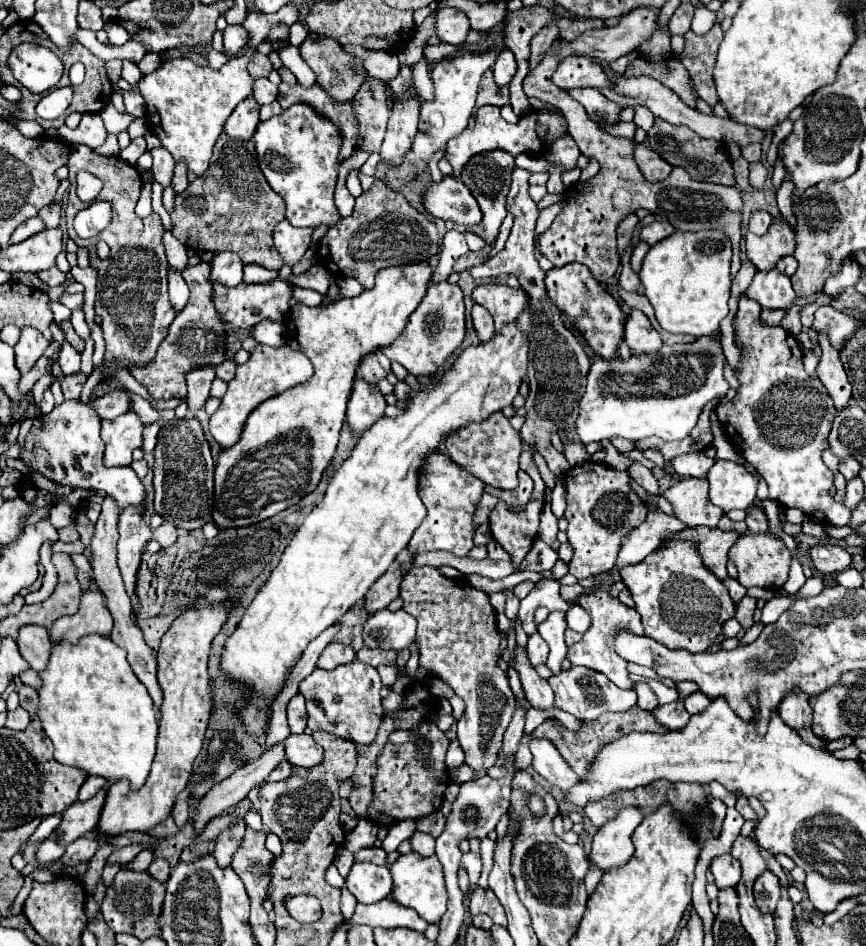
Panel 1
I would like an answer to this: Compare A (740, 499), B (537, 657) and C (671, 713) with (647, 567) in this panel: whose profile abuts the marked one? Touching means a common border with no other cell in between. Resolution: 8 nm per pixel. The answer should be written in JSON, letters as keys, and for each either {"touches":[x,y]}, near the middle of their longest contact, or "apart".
{"A":"apart","B":"apart","C":"apart"}

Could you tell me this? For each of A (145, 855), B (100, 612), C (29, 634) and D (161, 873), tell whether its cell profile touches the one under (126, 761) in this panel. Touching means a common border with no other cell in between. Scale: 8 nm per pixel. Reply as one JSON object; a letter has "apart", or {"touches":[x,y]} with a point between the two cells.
{"A":"apart","B":{"touches":[80,638]},"C":{"touches":[48,659]},"D":"apart"}

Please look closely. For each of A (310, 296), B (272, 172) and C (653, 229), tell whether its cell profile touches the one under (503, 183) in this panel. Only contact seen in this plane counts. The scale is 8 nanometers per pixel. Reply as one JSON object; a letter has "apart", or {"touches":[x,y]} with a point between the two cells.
{"A":"apart","B":"apart","C":"apart"}

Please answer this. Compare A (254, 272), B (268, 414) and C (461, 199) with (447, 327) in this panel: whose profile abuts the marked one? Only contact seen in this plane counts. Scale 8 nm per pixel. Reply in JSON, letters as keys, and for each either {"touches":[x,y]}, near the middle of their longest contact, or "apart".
{"A":"apart","B":{"touches":[408,318]},"C":"apart"}

